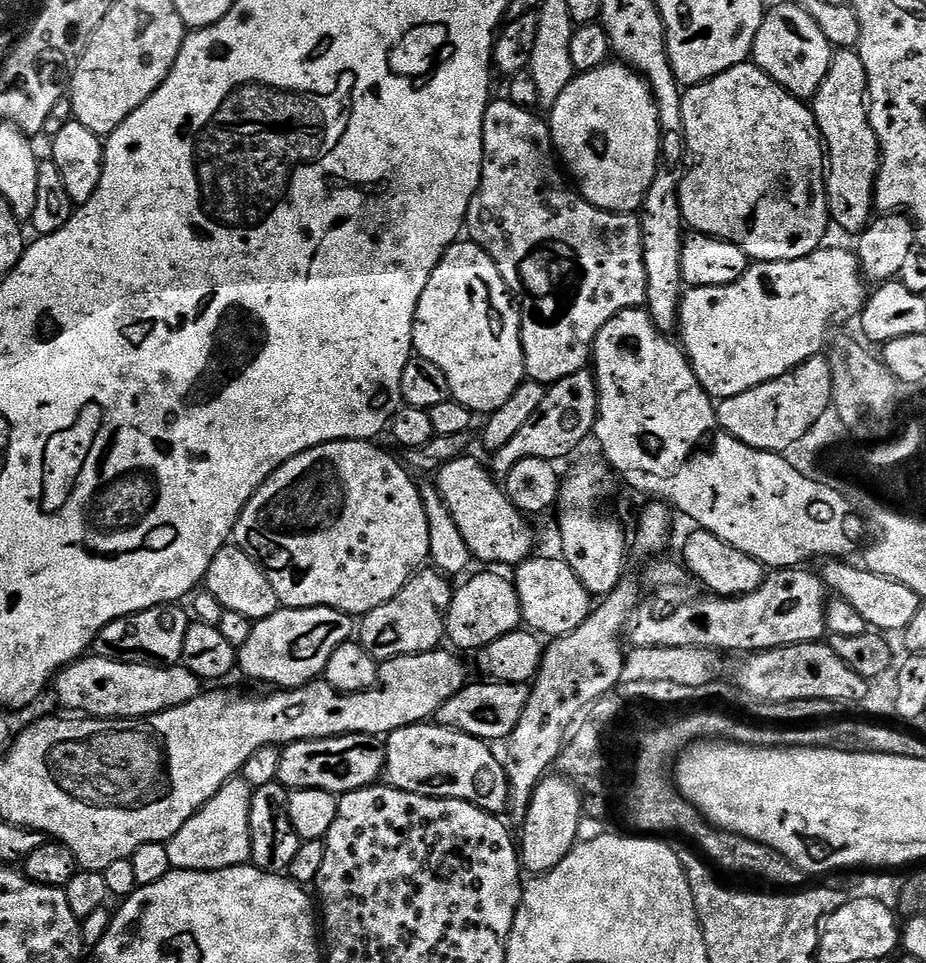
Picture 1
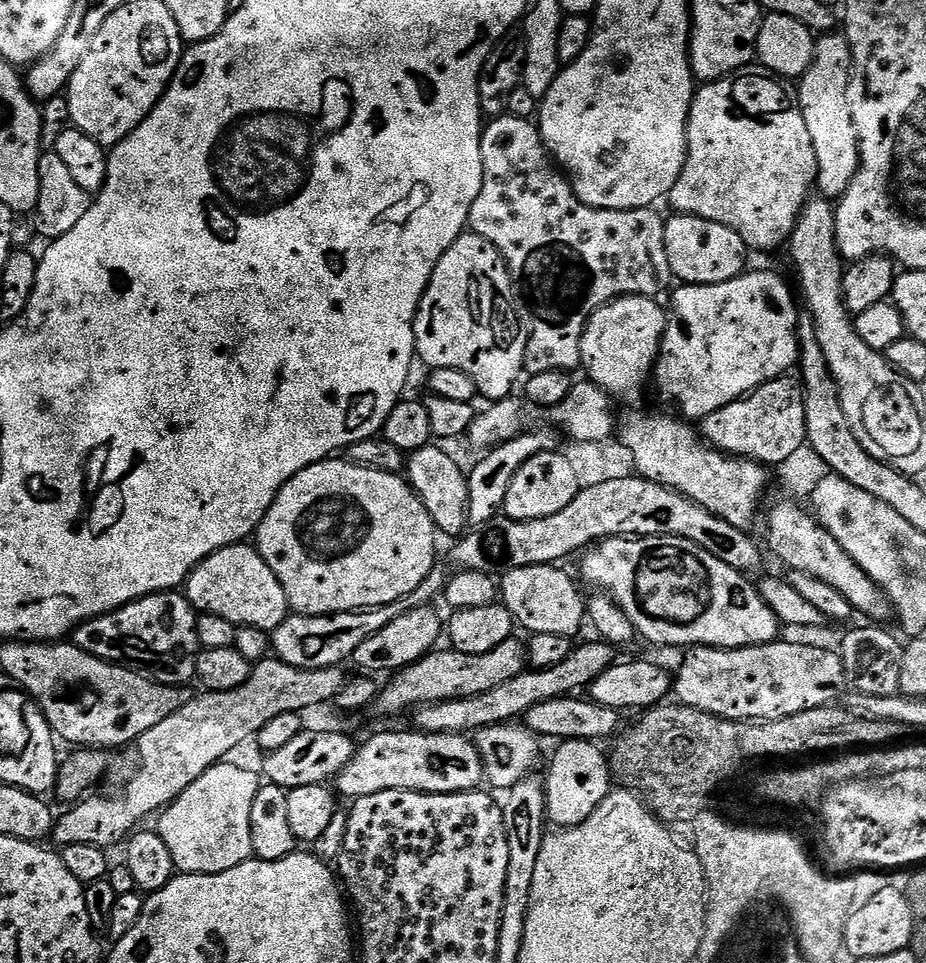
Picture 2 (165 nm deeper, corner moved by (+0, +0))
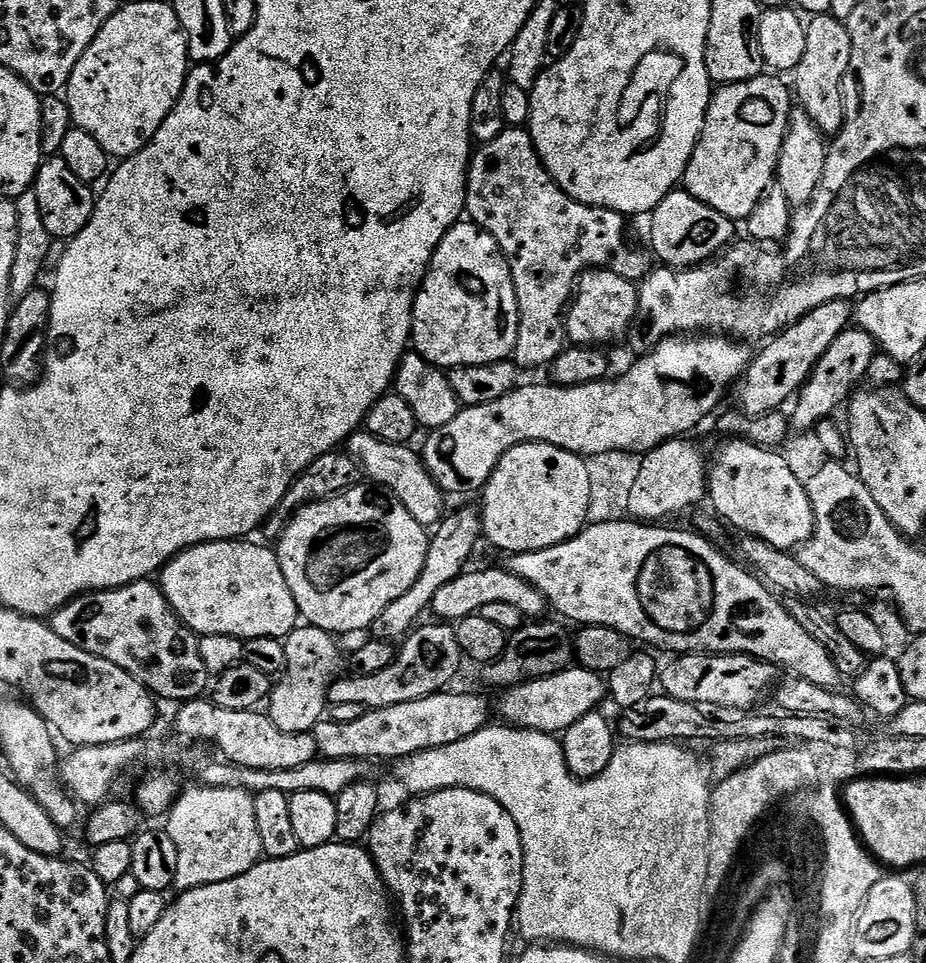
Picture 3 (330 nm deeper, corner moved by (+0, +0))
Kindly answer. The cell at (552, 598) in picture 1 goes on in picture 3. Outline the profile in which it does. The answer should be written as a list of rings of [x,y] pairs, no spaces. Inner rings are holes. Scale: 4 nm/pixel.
[[[507,567],[480,568],[477,572],[472,571],[461,572],[458,578],[454,578],[449,584],[442,586],[442,590],[438,590],[438,594],[434,594],[430,609],[431,615],[436,615],[433,617],[444,622],[455,622],[467,616],[477,615],[481,608],[492,602],[504,602],[514,606],[515,609],[521,611],[524,618],[540,618],[543,617],[540,616],[543,612],[549,611],[548,600],[542,594],[542,590],[538,590],[530,582],[518,578],[518,574],[509,572]]]

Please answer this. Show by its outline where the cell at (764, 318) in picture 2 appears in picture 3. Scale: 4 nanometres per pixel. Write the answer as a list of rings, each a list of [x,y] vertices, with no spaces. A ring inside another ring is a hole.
[[[696,334],[685,338],[669,336],[640,360],[629,372],[617,380],[605,378],[586,386],[563,388],[551,382],[545,384],[521,383],[506,398],[486,402],[486,406],[461,407],[458,415],[446,426],[427,433],[428,441],[422,447],[422,459],[436,485],[446,494],[452,492],[479,493],[492,477],[498,462],[519,444],[549,444],[558,446],[575,456],[597,456],[606,452],[651,452],[667,440],[684,438],[695,424],[700,424],[720,404],[724,391],[739,381],[752,363],[753,349],[747,343],[723,334]]]

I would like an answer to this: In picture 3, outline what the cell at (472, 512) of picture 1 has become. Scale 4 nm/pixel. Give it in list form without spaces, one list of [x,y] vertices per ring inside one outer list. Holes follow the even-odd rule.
[[[361,430],[349,436],[346,441],[347,451],[356,459],[362,469],[363,475],[371,483],[387,488],[393,496],[414,514],[414,522],[418,522],[424,528],[431,529],[440,523],[445,515],[444,500],[446,493],[441,490],[434,478],[428,472],[421,453],[412,449],[408,444],[391,444],[374,438],[366,430]]]

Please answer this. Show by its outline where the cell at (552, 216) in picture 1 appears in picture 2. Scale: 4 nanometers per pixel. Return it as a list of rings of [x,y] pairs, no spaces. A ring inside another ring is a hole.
[[[507,114],[489,119],[483,125],[480,133],[480,145],[482,146],[482,190],[478,190],[478,198],[474,198],[474,206],[468,215],[468,228],[477,232],[482,238],[486,238],[500,251],[500,257],[506,262],[508,273],[512,275],[513,281],[523,291],[525,288],[528,291],[529,298],[532,299],[532,304],[525,303],[522,308],[522,323],[528,333],[528,345],[524,355],[524,372],[528,376],[546,374],[546,370],[572,372],[581,367],[580,343],[582,342],[582,334],[585,326],[588,325],[588,319],[598,309],[606,306],[611,300],[618,299],[619,296],[659,297],[661,295],[659,292],[668,283],[673,283],[674,277],[670,270],[670,258],[666,258],[665,217],[659,216],[655,207],[635,208],[634,210],[619,212],[618,210],[606,210],[605,208],[591,208],[583,204],[576,197],[576,192],[572,189],[571,183],[565,179],[561,169],[554,163],[553,157],[548,155],[548,150],[544,146],[544,139],[540,137],[540,129],[532,120],[523,120]]]

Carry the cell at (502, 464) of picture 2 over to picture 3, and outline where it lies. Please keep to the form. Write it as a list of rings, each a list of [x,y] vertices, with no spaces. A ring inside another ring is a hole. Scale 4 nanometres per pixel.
[[[473,506],[473,508],[460,508],[457,512],[451,512],[449,511],[440,523],[435,525],[428,542],[422,574],[418,574],[414,586],[410,586],[410,590],[406,590],[406,594],[402,594],[402,598],[390,602],[390,606],[386,606],[386,610],[382,610],[382,614],[378,614],[378,618],[374,618],[370,632],[375,639],[389,642],[403,641],[408,633],[417,627],[416,619],[423,612],[427,613],[431,609],[434,594],[438,594],[438,590],[442,590],[442,586],[446,586],[451,580],[458,578],[460,573],[469,567],[468,559],[471,558],[476,543],[481,543],[482,540],[480,509]]]

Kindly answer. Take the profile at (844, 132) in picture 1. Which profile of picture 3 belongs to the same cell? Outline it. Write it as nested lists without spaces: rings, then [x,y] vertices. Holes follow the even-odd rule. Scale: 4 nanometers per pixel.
[[[831,14],[813,16],[806,24],[806,54],[798,62],[794,79],[794,96],[799,107],[810,114],[814,126],[825,137],[835,137],[844,125],[844,75],[850,66],[850,34],[845,21],[837,20]]]

